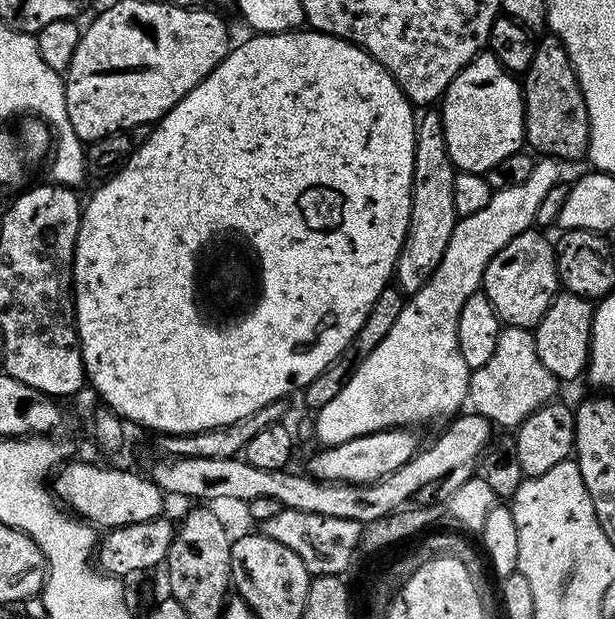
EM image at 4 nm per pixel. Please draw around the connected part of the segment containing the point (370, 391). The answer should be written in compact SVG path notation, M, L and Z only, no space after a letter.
M548 156L534 161L531 176L523 184L494 190L480 212L457 219L447 252L443 252L431 280L419 292L408 295L391 332L359 363L339 396L316 411L318 443L355 440L355 436L380 430L417 428L420 422L448 419L466 405L471 371L459 352L459 312L467 304L467 296L482 289L485 269L495 252L536 223L539 204L562 181L561 166L558 159Z

